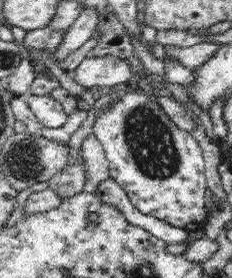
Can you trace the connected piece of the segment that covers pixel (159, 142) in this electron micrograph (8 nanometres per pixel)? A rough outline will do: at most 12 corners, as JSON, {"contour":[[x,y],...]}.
{"contour":[[148,90],[93,134],[140,213],[206,225],[199,141]]}

